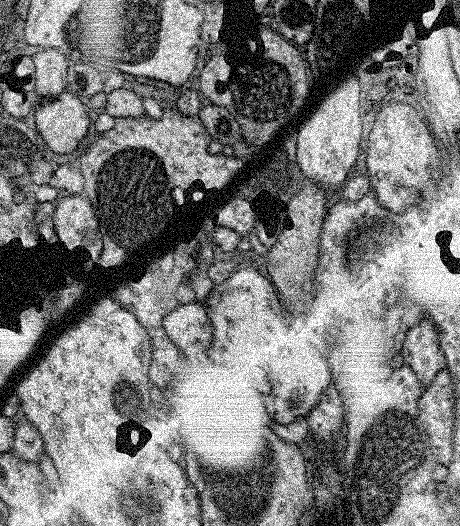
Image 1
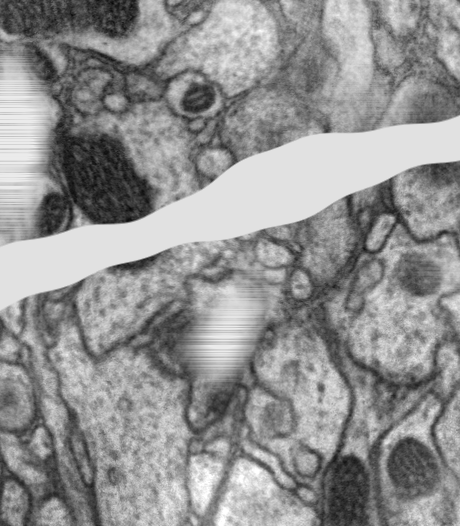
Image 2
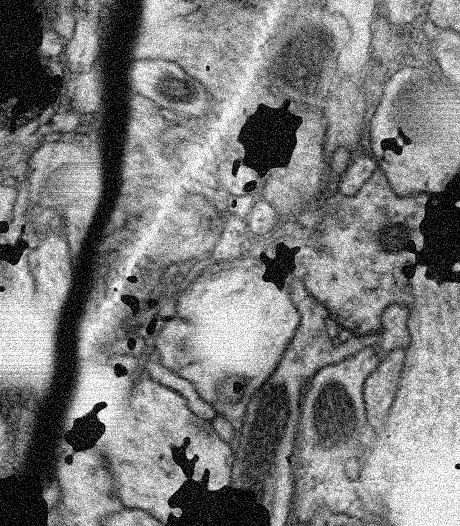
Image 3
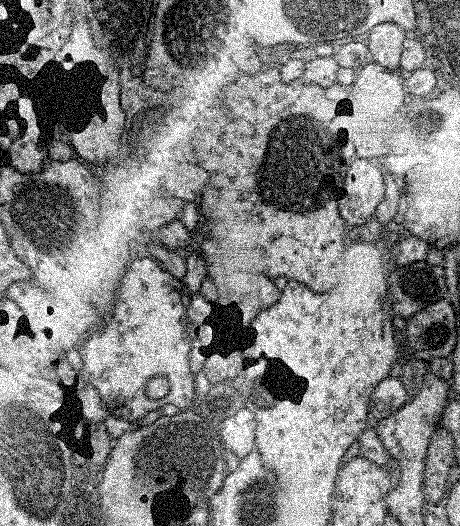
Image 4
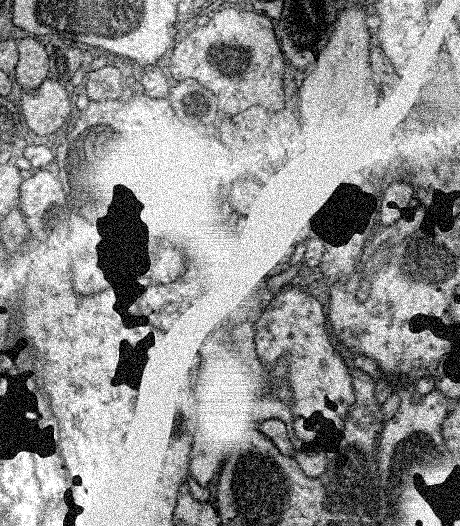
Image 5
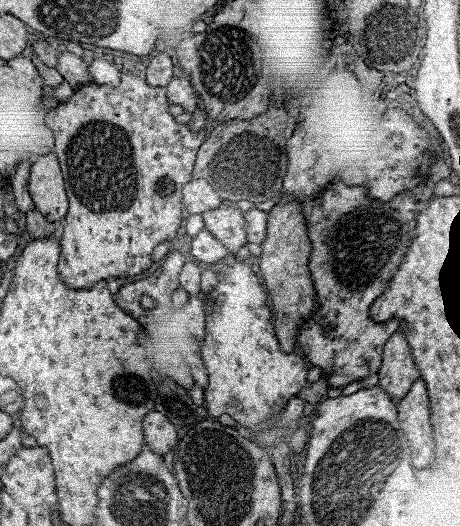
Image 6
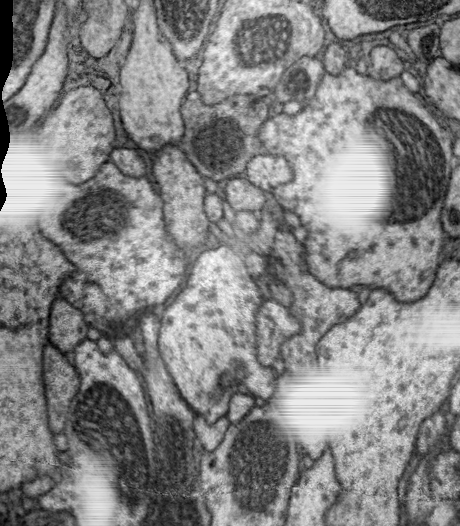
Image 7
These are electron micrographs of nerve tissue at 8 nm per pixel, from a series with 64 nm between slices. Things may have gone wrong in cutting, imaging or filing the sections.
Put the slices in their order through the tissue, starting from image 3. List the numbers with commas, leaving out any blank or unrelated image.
3, 2, 5, 7, 1, 4, 6

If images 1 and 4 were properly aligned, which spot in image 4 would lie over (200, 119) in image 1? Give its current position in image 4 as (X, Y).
(237, 80)

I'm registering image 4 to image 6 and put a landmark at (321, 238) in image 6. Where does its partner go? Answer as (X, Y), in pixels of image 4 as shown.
(87, 211)

